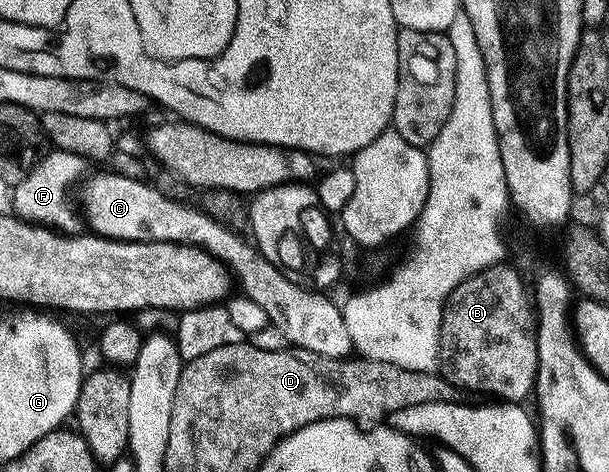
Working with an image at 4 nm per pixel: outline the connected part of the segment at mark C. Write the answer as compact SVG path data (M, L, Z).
M115 172L93 176L87 179L84 216L89 229L97 237L117 242L171 242L205 250L225 265L237 285L238 282L242 285L241 293L245 297L256 300L256 304L264 308L270 325L285 336L291 347L332 360L346 360L355 353L348 324L344 324L342 306L325 293L309 289L289 274L283 274L263 256L257 245L246 243L243 235L222 226L193 205L185 206L182 202L165 198L145 180L126 178Z

